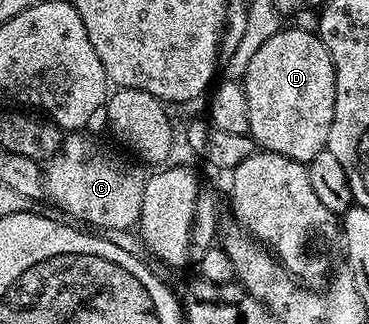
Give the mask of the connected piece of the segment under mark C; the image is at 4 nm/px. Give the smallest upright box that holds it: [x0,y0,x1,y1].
[43,133,148,232]

